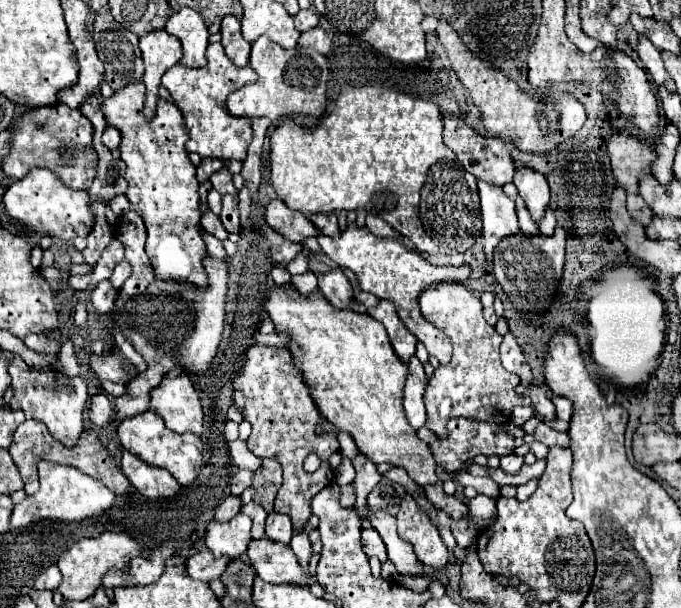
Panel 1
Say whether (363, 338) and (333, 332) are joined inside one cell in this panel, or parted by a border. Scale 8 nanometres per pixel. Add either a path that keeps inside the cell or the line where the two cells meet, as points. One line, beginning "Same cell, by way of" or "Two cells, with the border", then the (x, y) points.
Same cell, by way of (348, 337)

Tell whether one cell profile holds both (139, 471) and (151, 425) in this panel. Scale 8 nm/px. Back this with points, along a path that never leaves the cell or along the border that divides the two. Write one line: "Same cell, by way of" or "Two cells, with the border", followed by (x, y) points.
Two cells, with the border (123, 449), (129, 450), (144, 462), (148, 462), (148, 464), (165, 468), (176, 479), (176, 482), (181, 484), (181, 487)

